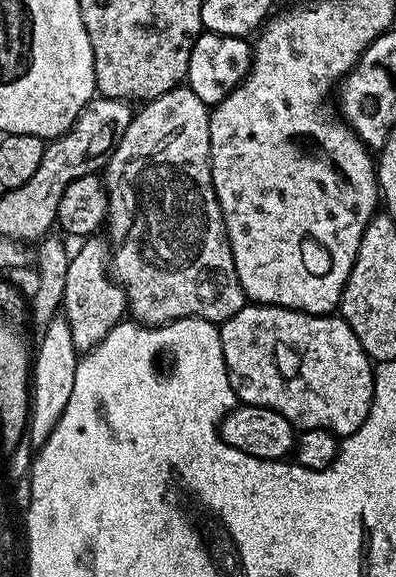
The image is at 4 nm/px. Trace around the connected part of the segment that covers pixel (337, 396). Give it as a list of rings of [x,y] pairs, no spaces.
[[[248,304],[241,308],[241,312],[229,316],[229,320],[222,322],[219,326],[219,335],[221,336],[221,344],[225,352],[225,364],[229,372],[229,384],[233,384],[233,392],[240,403],[248,406],[264,406],[273,412],[281,412],[281,416],[285,416],[285,420],[289,420],[292,426],[298,428],[300,431],[325,428],[329,432],[336,434],[336,436],[346,436],[357,432],[357,428],[361,428],[361,424],[365,424],[365,420],[371,411],[373,388],[375,387],[373,362],[372,359],[368,358],[361,340],[357,340],[353,328],[349,328],[349,324],[343,317],[336,316],[334,313],[306,314],[304,310],[294,310],[293,308]]]

